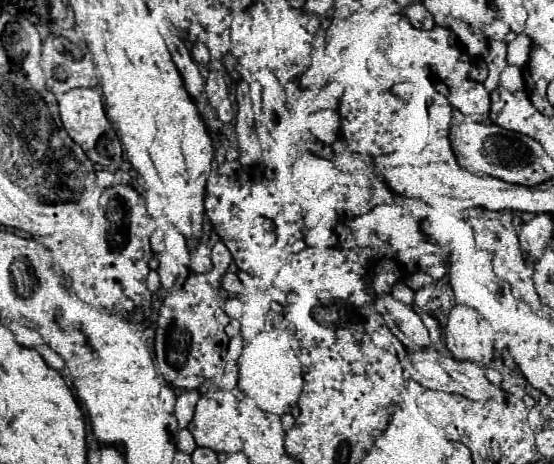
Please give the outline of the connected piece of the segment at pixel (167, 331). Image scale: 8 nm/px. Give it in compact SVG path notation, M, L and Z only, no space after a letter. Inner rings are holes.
M218 240L212 246L212 268L202 274L188 274L182 286L174 284L162 300L154 326L154 366L172 388L198 388L204 380L224 372L226 342L220 340L222 332L214 322L214 304L220 300L220 278L230 260L230 250Z

